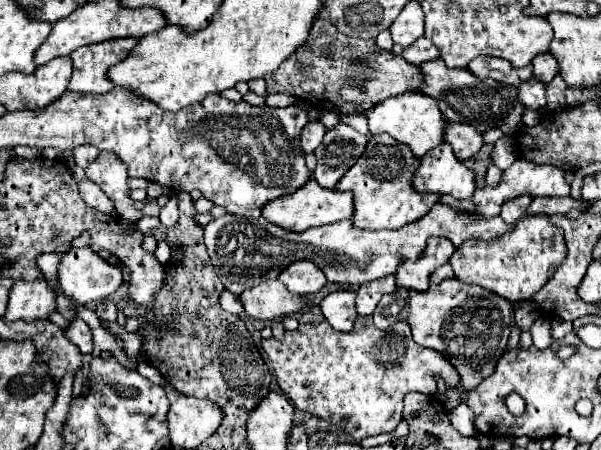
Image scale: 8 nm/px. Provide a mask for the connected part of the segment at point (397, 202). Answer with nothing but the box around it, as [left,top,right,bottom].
[334,136,440,230]

